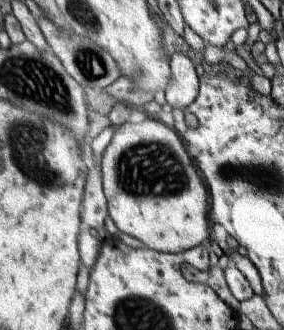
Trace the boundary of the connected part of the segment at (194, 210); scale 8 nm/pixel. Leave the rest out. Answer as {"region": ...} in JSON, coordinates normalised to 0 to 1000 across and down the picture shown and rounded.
{"region":[[[528,348],[500,370],[447,370],[412,385],[359,473],[359,573],[380,648],[405,685],[496,727],[518,752],[574,767],[651,764],[746,721],[739,591],[701,515],[658,467],[641,421],[574,367]]]}

